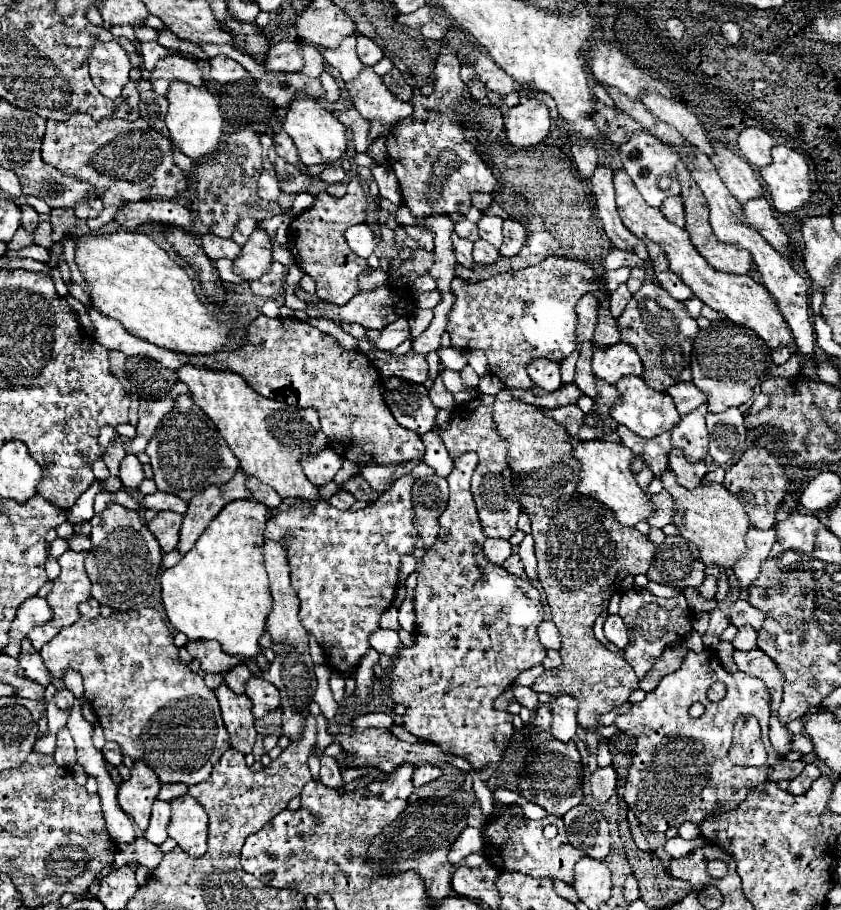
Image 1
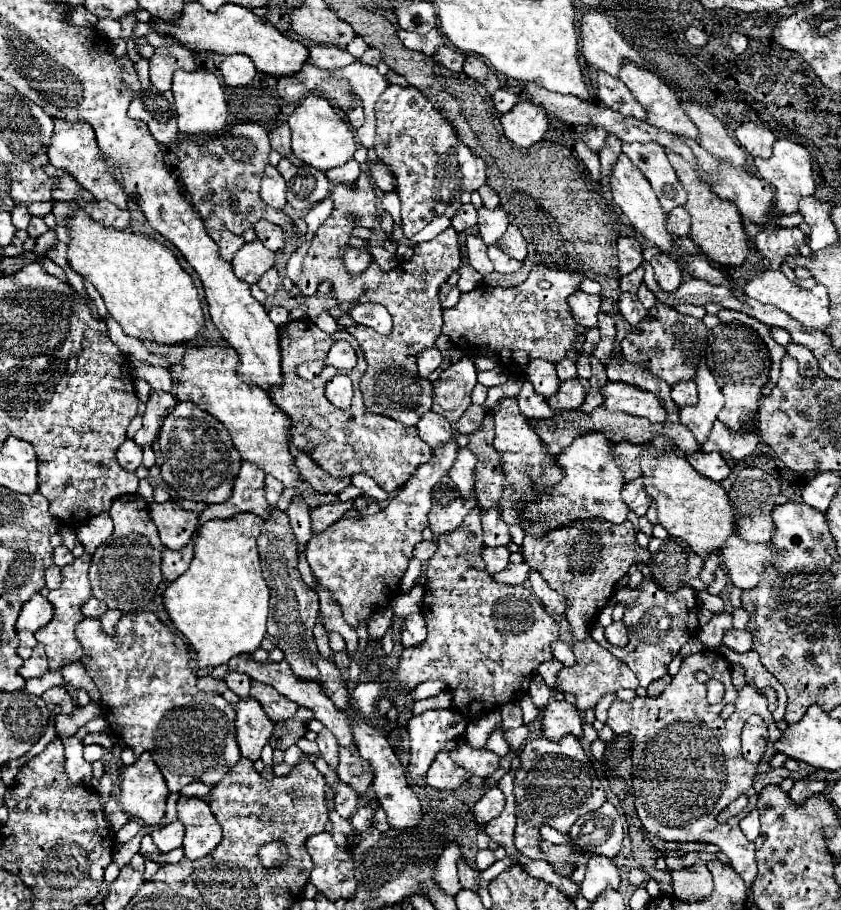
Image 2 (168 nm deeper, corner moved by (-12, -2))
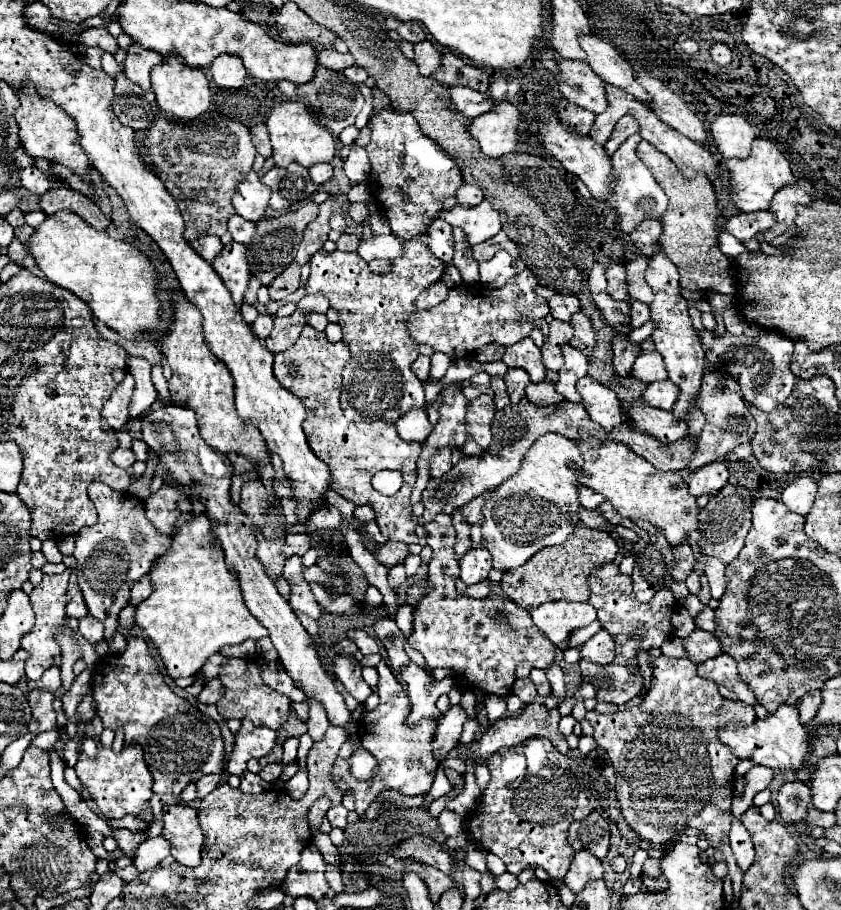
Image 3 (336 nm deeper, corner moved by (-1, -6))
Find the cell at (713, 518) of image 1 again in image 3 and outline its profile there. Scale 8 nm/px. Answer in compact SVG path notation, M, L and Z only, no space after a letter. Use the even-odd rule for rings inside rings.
M579 440L577 444L585 456L579 484L601 492L621 516L653 524L665 534L671 546L683 544L687 536L699 528L697 516L701 508L697 506L695 496L689 494L681 472L663 472L635 454L629 446L615 440Z

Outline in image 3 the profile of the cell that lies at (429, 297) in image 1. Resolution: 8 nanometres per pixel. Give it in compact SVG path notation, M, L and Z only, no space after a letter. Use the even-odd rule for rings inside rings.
M443 282L433 284L431 288L427 288L427 292L423 292L423 294L417 298L415 306L417 306L419 310L429 310L429 308L437 306L439 302L443 302L443 300L447 298L447 294L449 294L449 288L447 288Z

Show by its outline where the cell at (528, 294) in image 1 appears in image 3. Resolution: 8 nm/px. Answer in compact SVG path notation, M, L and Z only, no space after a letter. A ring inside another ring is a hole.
M523 270L511 278L503 288L487 288L483 284L461 284L449 290L447 300L431 310L419 310L409 320L409 332L419 344L431 346L435 352L443 352L451 358L461 358L475 353L481 346L501 344L513 346L515 342L531 336L531 330L539 328L537 322L549 314L547 300L535 296L537 278Z

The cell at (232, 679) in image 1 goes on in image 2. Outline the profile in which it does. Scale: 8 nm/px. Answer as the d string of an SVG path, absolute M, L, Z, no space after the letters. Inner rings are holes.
M230 672L226 678L224 678L224 684L242 700L248 698L250 694L250 678L246 674L240 674L240 672Z

